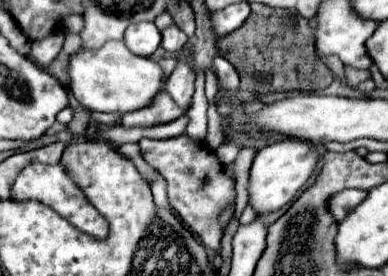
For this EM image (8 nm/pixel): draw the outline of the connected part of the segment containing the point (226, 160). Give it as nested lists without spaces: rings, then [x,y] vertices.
[[[224,143],[219,148],[217,148],[214,153],[219,162],[223,166],[226,166],[236,159],[239,151],[240,148],[238,146]]]

